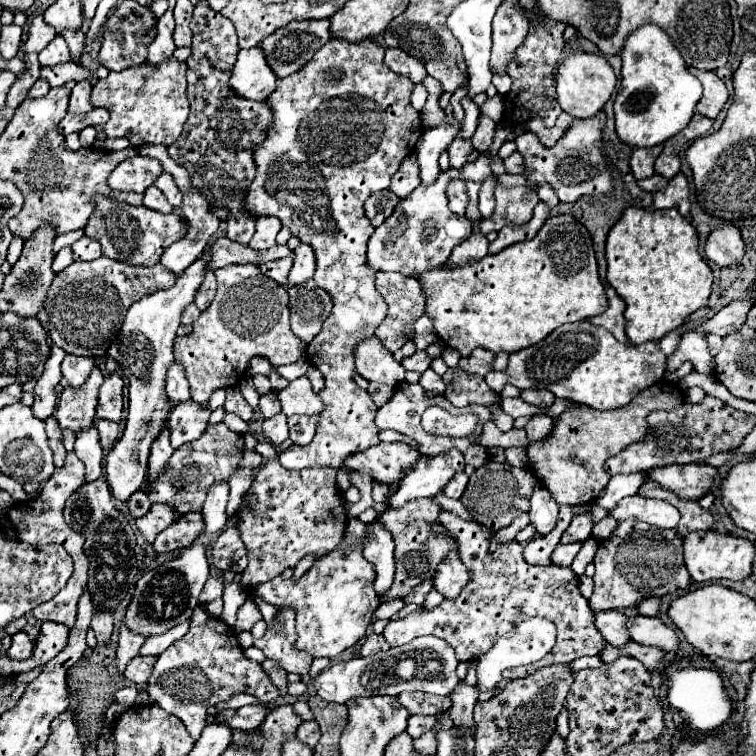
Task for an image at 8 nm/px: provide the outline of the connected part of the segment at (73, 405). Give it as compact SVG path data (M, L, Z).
M94 367L88 381L80 389L69 386L63 390L56 407L56 419L62 429L78 433L78 429L88 429L90 425L94 425L98 389L102 381L104 377L100 369Z

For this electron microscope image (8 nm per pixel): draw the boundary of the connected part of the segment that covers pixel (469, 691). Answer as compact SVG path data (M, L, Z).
M460 681L454 689L454 693L450 693L450 699L452 699L450 717L454 719L454 725L474 729L472 709L478 703L478 689L474 689L474 685L466 685L464 681Z

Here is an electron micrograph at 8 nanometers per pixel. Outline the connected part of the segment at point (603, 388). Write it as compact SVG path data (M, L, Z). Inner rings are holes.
M578 321L558 327L538 345L512 353L506 375L508 383L518 389L544 387L556 397L602 411L624 407L642 389L662 381L666 359L668 357L658 349L658 343L626 345L616 341L616 337L604 327L596 327L590 321Z

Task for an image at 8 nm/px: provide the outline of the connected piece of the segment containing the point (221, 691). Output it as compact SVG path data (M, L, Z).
M202 605L194 609L188 633L158 657L152 677L148 679L148 693L152 703L176 715L186 725L194 743L206 727L210 705L228 701L238 693L254 695L260 703L272 703L280 697L278 687L270 681L264 669L244 655L236 631L224 621L206 615Z

